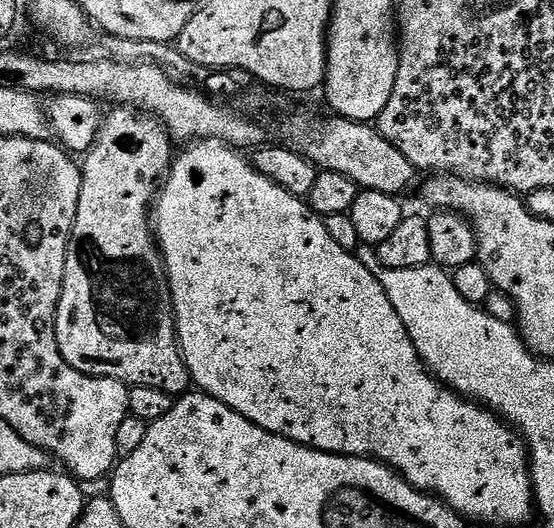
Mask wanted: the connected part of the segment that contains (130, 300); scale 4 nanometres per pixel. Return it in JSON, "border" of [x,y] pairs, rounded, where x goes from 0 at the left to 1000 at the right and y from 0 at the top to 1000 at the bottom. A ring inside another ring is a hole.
{"border":[[[231,197],[202,206],[209,208],[193,210],[173,269],[148,299],[148,364],[101,593],[105,659],[126,697],[166,716],[204,716],[233,733],[292,735],[301,746],[325,750],[341,737],[343,718],[318,644],[318,597],[310,593],[296,498],[271,426],[271,392],[285,347],[309,316],[314,269],[296,233],[258,206]]]}

